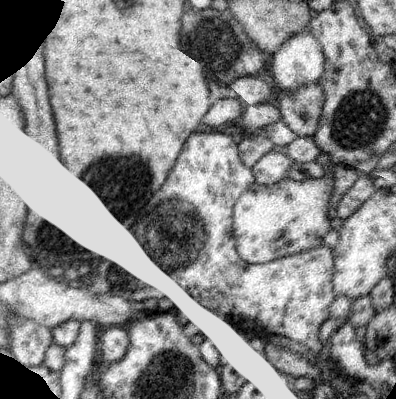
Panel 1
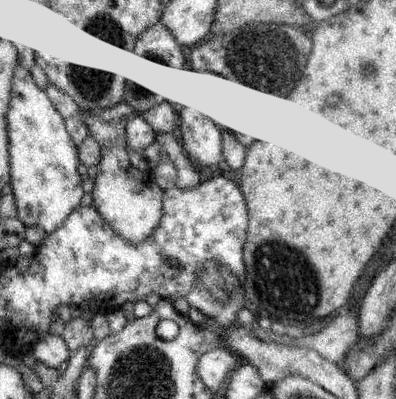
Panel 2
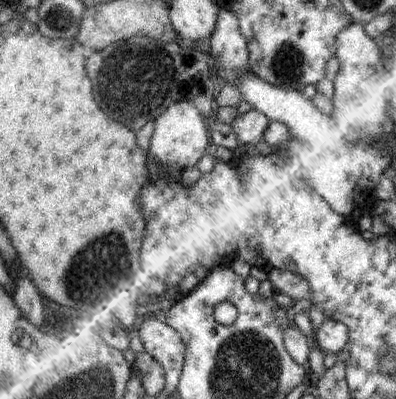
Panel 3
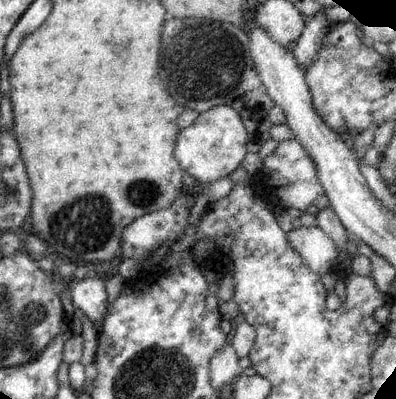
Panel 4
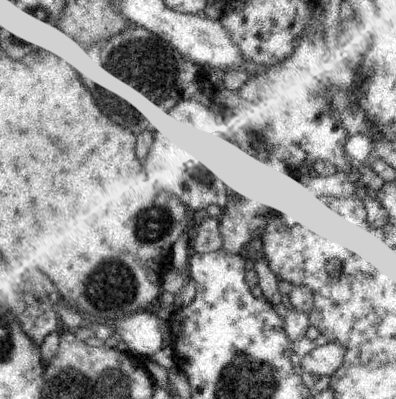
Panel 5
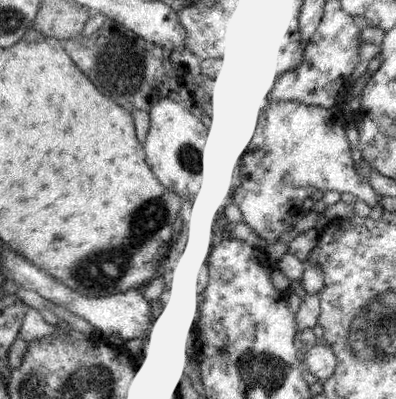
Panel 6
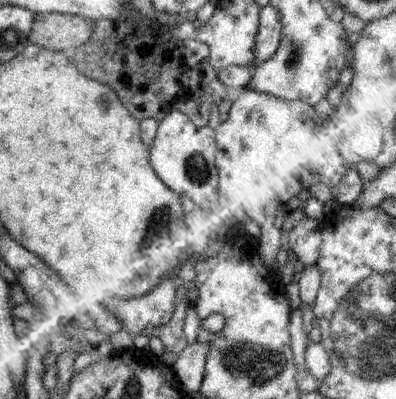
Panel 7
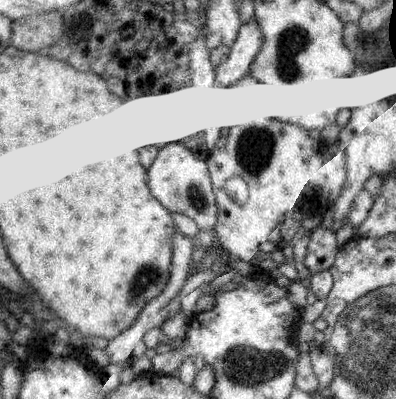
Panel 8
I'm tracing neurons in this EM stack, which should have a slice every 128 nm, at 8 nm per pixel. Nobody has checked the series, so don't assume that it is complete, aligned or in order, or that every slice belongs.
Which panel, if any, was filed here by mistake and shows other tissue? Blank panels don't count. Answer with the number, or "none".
none

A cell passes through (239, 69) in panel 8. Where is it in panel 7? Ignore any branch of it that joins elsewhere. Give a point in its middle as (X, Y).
(270, 28)

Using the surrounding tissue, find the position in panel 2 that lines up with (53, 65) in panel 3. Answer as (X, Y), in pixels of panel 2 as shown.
(347, 40)

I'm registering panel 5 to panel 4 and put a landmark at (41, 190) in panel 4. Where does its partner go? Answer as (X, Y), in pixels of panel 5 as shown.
(49, 270)

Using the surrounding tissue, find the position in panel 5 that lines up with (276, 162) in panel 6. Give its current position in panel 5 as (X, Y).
(275, 137)

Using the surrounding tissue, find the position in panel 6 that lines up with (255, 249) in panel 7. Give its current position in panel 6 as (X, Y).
(260, 257)

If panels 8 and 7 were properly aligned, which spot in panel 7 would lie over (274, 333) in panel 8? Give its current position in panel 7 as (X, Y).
(266, 330)

